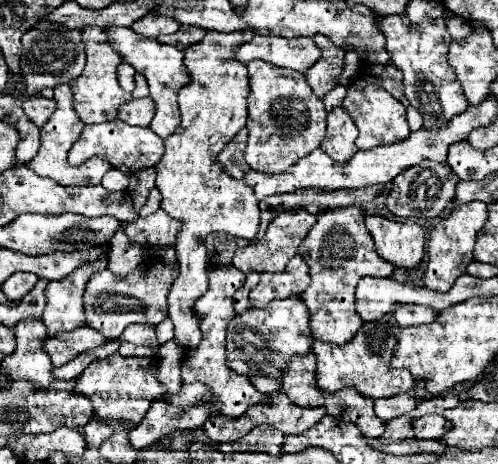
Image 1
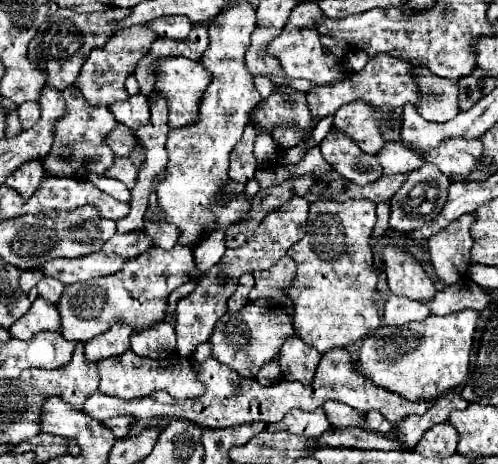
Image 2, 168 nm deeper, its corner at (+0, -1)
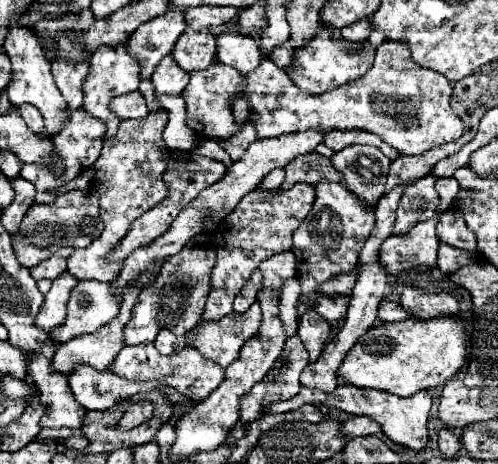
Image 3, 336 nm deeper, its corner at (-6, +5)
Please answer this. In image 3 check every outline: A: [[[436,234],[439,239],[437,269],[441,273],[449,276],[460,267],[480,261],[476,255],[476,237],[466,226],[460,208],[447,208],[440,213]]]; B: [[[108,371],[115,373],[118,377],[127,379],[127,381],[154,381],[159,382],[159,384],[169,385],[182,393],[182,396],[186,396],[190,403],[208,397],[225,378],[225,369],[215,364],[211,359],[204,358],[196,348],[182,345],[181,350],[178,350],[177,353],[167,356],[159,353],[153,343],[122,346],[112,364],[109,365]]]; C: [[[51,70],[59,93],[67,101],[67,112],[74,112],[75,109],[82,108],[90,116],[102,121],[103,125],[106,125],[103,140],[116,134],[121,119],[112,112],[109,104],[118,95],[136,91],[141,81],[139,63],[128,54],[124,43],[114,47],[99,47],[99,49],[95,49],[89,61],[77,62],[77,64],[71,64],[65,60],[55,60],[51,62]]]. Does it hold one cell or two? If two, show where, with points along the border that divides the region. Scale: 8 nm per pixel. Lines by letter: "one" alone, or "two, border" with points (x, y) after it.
A: two, border (439, 242), (441, 241), (475, 254)
B: one
C: two, border (89, 61), (88, 70), (82, 79), (81, 85), (82, 107)

